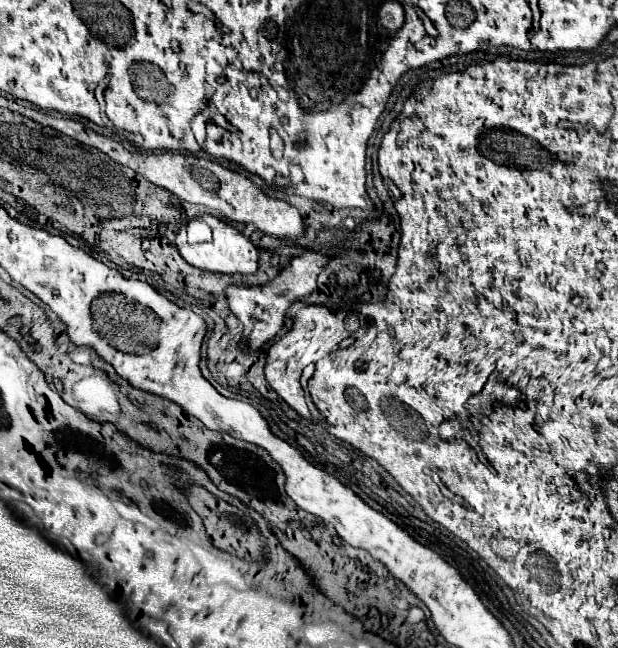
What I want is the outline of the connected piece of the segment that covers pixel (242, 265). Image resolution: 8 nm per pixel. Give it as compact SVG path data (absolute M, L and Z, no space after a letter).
M203 214L201 216L213 230L213 240L211 242L197 242L197 244L189 244L187 236L185 236L185 228L179 230L177 238L175 238L175 246L179 250L179 254L195 268L207 270L207 272L221 272L221 274L253 274L257 272L257 258L259 252L257 248L251 244L251 240L247 236L243 236L237 228L233 228L231 224L223 222L217 216L211 214Z

